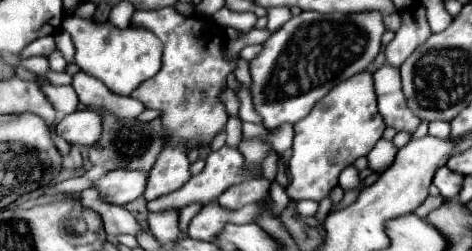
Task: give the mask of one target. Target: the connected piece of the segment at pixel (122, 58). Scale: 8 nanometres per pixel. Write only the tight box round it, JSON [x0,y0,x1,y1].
[63,16,161,94]

